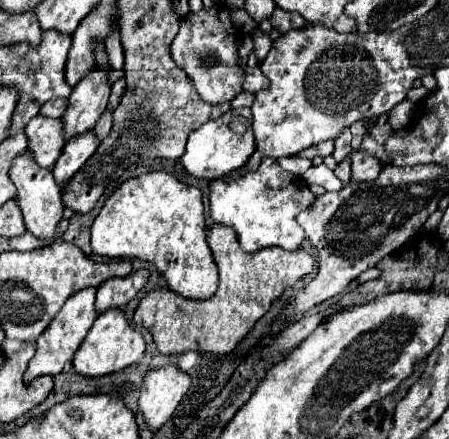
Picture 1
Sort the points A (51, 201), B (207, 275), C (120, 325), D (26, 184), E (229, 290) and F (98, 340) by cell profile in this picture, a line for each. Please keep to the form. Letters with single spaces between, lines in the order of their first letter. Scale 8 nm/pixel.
A D
B
C F
E

